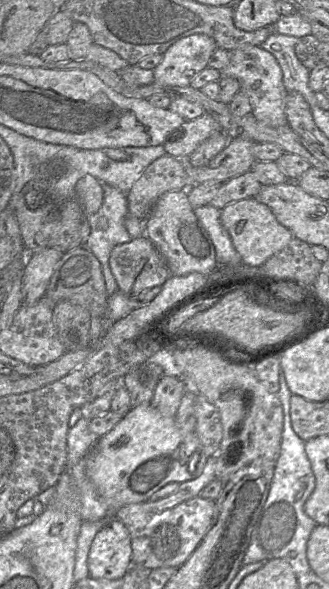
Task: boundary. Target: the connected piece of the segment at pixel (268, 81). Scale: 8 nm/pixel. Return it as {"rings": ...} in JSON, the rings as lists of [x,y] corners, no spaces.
{"rings":[[[261,46],[241,47],[230,50],[228,65],[219,70],[223,77],[233,77],[240,83],[240,92],[247,95],[252,105],[252,114],[261,123],[277,127],[288,125],[285,113],[287,89],[283,83],[283,75],[277,59]]]}

